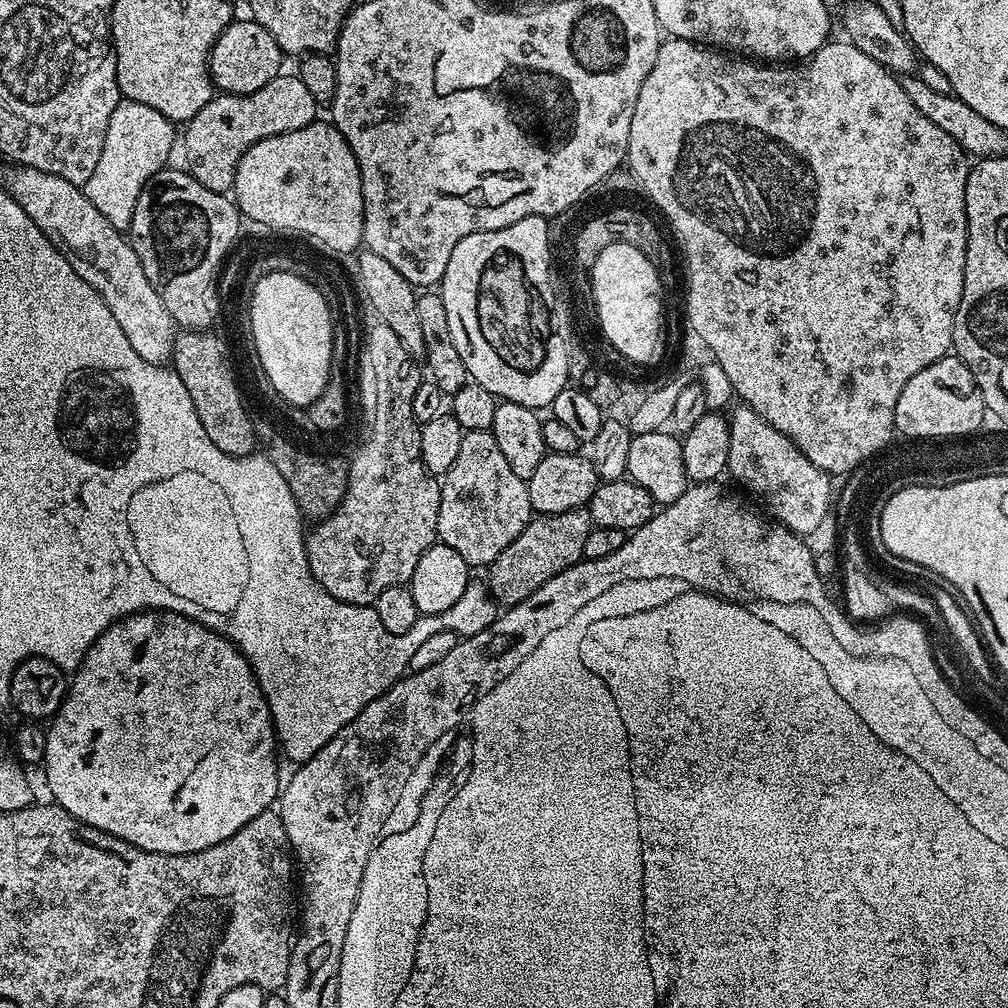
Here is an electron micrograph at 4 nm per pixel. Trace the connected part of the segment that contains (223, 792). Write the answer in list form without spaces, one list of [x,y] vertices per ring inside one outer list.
[[[135,612],[134,615],[111,624],[88,647],[88,652],[71,677],[68,691],[60,702],[59,710],[51,717],[46,731],[48,737],[42,771],[48,779],[48,788],[52,791],[51,799],[70,814],[74,814],[74,818],[106,834],[114,834],[114,838],[122,838],[142,850],[158,854],[190,854],[206,850],[230,838],[230,834],[242,830],[246,822],[258,818],[258,814],[269,811],[277,803],[278,793],[282,788],[282,776],[280,780],[280,772],[276,769],[276,729],[264,692],[256,680],[256,673],[248,664],[248,659],[225,636],[211,632],[206,626],[177,612]]]

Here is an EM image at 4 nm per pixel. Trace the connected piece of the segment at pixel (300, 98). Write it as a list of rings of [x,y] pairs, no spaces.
[[[287,74],[275,76],[270,82],[266,82],[266,86],[262,86],[262,90],[254,90],[254,94],[242,94],[241,96],[213,95],[212,100],[206,102],[206,106],[202,106],[202,110],[198,110],[198,114],[194,114],[192,120],[187,121],[185,128],[188,129],[184,132],[184,156],[188,159],[187,171],[192,173],[195,180],[202,182],[202,186],[206,186],[206,190],[214,190],[225,194],[231,193],[234,174],[238,170],[238,162],[242,158],[242,154],[246,154],[246,150],[250,150],[250,146],[254,146],[254,142],[262,142],[262,138],[270,138],[274,134],[286,134],[290,130],[302,130],[302,126],[313,123],[317,119],[316,111],[318,111],[316,99],[310,95],[310,90],[306,90],[305,84],[301,82],[299,75],[296,74],[292,74],[292,76],[287,76]]]

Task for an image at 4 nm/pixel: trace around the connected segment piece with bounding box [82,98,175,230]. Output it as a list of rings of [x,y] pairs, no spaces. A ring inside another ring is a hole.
[[[122,98],[110,114],[101,157],[82,189],[90,203],[114,227],[121,230],[131,227],[138,194],[148,184],[148,180],[169,163],[168,158],[174,146],[174,128],[173,121],[158,113],[158,110],[133,100]]]

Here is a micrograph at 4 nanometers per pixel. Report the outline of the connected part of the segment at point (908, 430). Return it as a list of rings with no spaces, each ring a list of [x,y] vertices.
[[[955,354],[944,356],[926,366],[926,370],[918,370],[918,374],[902,386],[898,406],[894,406],[895,431],[904,438],[971,436],[981,431],[984,416],[984,399],[974,382],[974,374],[970,374],[968,367]]]

